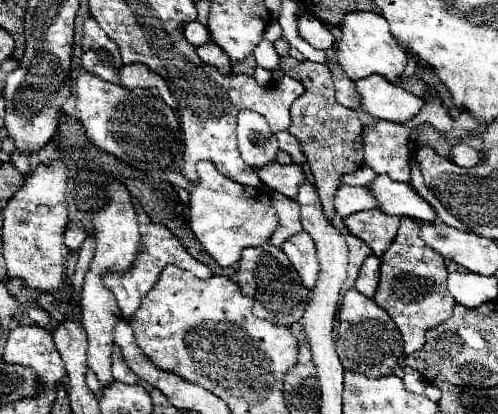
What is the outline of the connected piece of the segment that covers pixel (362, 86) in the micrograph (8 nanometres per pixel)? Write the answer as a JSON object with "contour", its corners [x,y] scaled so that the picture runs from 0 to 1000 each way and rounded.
{"contour":[[[763,181],[715,191],[711,215],[723,234],[723,258],[731,273],[791,297],[815,297],[851,254],[843,234],[787,205]]]}

